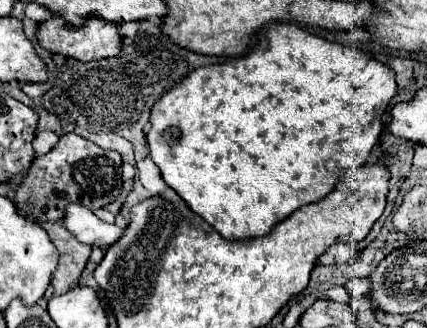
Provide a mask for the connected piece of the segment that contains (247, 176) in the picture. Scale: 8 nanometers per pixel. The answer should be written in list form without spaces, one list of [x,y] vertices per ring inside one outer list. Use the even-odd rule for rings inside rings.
[[[272,22],[260,30],[260,42],[250,54],[234,58],[224,64],[212,64],[206,68],[198,68],[198,72],[192,72],[182,82],[182,86],[172,88],[168,92],[168,96],[158,100],[158,104],[154,104],[152,114],[150,114],[152,128],[146,134],[146,138],[148,138],[148,146],[150,146],[150,156],[156,162],[156,166],[160,168],[164,182],[188,204],[188,208],[192,212],[196,212],[202,220],[206,220],[210,226],[214,226],[222,238],[232,240],[232,236],[234,236],[236,240],[248,240],[248,238],[256,238],[256,236],[266,236],[278,222],[288,218],[298,208],[318,202],[326,194],[330,194],[336,180],[340,178],[340,174],[344,174],[346,170],[364,166],[368,162],[374,146],[380,140],[380,134],[382,134],[380,120],[394,96],[396,96],[396,80],[394,80],[394,70],[390,66],[378,62],[376,58],[372,58],[366,52],[358,52],[358,50],[352,50],[350,46],[342,46],[338,42],[330,42],[312,32],[306,32],[296,24]],[[330,160],[336,164],[336,172],[330,172],[326,168],[326,164]]]

